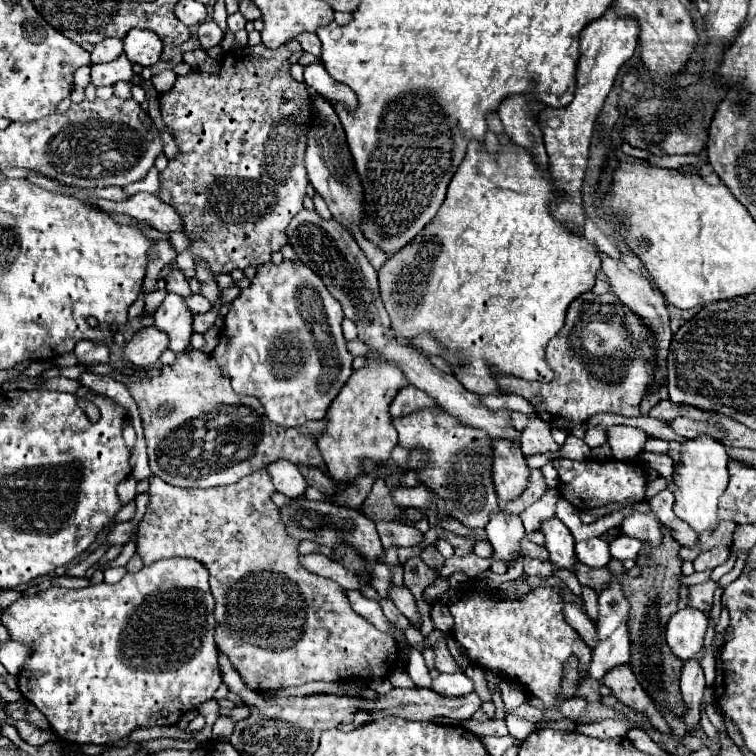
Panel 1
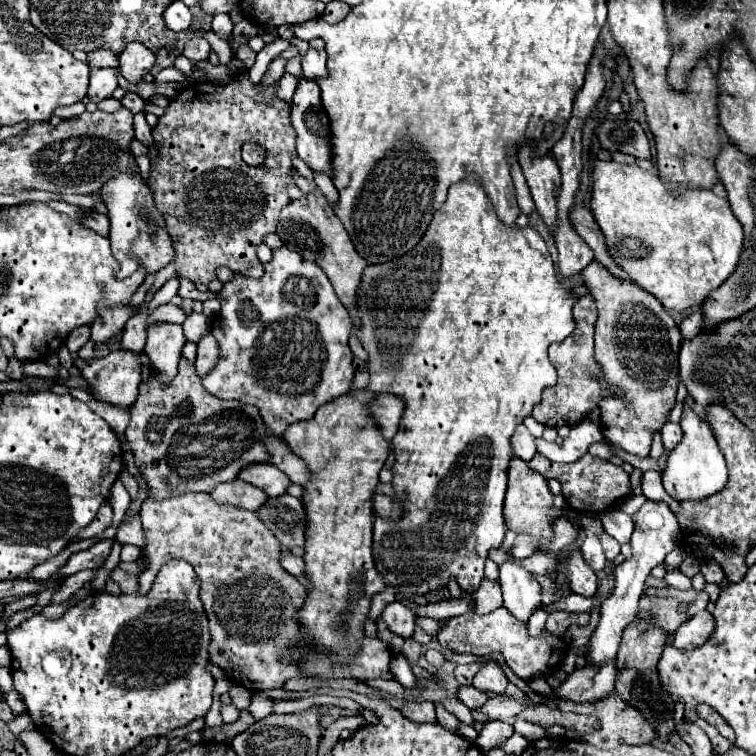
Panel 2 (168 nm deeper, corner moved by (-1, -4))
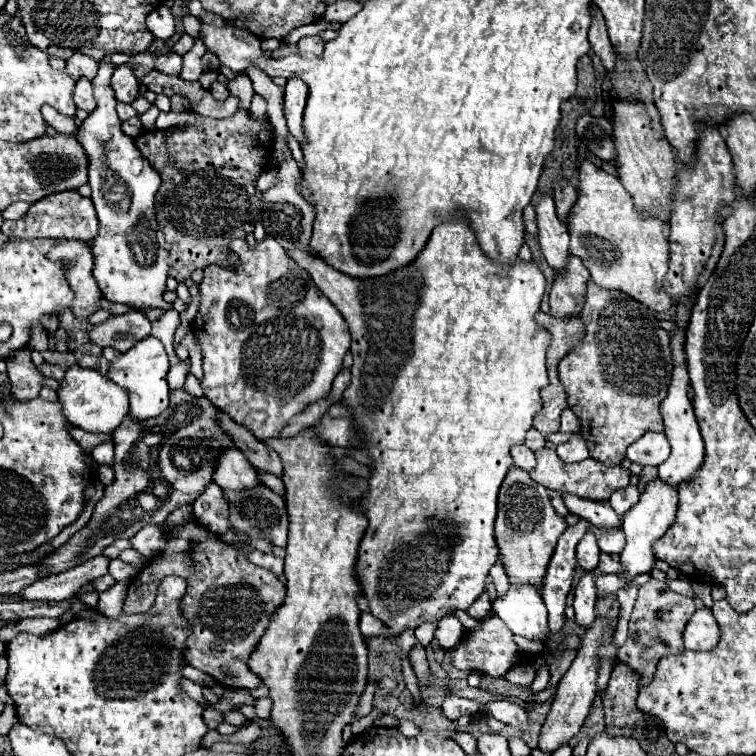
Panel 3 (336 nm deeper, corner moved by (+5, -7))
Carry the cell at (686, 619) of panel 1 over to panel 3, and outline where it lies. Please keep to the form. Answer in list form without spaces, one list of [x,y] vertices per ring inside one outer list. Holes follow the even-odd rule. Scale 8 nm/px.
[[[700,608],[684,630],[684,648],[688,650],[710,650],[720,638],[718,624],[708,608]]]

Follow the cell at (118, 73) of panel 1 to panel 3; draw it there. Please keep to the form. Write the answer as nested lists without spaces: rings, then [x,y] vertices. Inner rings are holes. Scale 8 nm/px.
[[[80,78],[74,90],[74,102],[78,108],[92,112],[96,108],[96,100],[94,100],[94,84],[90,80]]]

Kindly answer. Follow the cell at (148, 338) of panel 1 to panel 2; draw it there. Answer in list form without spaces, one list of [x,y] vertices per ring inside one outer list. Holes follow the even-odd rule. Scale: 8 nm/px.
[[[112,351],[106,357],[100,359],[78,359],[76,365],[82,373],[82,377],[88,383],[88,391],[92,393],[94,399],[116,405],[116,407],[132,407],[136,397],[138,397],[138,379],[140,379],[140,357],[142,353],[132,353],[132,351]]]

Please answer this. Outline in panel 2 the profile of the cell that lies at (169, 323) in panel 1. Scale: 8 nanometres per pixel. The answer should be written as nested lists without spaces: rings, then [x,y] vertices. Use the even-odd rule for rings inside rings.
[[[152,325],[148,329],[148,341],[144,347],[144,353],[150,359],[150,367],[158,373],[160,383],[168,385],[172,377],[178,373],[178,361],[180,351],[184,347],[186,339],[180,325]]]

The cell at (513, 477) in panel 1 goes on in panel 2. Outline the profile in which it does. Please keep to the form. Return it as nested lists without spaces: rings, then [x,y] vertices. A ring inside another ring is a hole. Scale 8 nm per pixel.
[[[514,457],[510,461],[508,469],[508,491],[506,491],[506,501],[504,501],[504,519],[506,527],[512,529],[514,533],[526,533],[538,541],[538,549],[546,547],[552,539],[552,523],[560,517],[558,509],[554,509],[554,495],[548,489],[548,481],[540,475],[534,473],[526,461]]]

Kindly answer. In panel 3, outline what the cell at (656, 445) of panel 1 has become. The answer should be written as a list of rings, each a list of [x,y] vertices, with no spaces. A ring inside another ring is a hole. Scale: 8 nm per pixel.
[[[588,280],[586,284],[586,300],[580,312],[580,320],[586,326],[586,336],[578,348],[574,348],[568,356],[560,360],[560,382],[568,392],[570,408],[580,418],[580,434],[588,442],[590,456],[604,462],[606,466],[618,466],[624,460],[626,448],[630,444],[640,440],[640,436],[650,430],[660,432],[664,428],[662,414],[658,408],[668,394],[674,368],[670,334],[660,328],[660,320],[648,306],[628,298],[620,290],[600,288],[594,280]]]

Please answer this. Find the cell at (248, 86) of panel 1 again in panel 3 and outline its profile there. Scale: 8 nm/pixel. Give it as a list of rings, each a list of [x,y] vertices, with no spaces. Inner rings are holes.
[[[238,110],[224,120],[192,114],[196,116],[196,124],[146,132],[144,140],[136,138],[138,150],[162,178],[156,194],[156,218],[166,236],[166,250],[170,252],[168,272],[178,282],[190,278],[198,268],[204,270],[208,264],[222,268],[234,268],[238,264],[230,242],[246,240],[256,222],[260,222],[258,212],[262,210],[264,194],[254,184],[270,162],[272,146],[268,116],[254,118],[250,110]]]

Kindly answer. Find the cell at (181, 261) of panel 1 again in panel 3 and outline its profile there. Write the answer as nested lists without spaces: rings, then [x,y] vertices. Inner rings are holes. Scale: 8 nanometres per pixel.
[[[104,58],[96,78],[92,80],[98,106],[78,130],[78,140],[90,158],[90,198],[100,220],[100,230],[92,240],[92,252],[96,258],[94,278],[102,290],[102,296],[110,302],[122,302],[138,310],[169,310],[173,308],[172,303],[162,300],[170,268],[168,250],[164,248],[164,234],[160,232],[154,210],[154,196],[160,188],[160,176],[138,152],[134,140],[120,128],[120,118],[116,116],[116,98],[110,86],[112,72],[114,68],[110,66],[110,58]],[[114,200],[130,200],[128,210],[114,206]]]

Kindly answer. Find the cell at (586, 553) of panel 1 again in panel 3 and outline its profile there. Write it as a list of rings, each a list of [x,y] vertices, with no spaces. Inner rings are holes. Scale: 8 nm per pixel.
[[[586,530],[584,538],[578,542],[578,548],[576,548],[578,564],[580,564],[584,570],[592,572],[592,570],[596,570],[596,566],[598,566],[598,556],[600,556],[600,548],[598,548],[598,544],[596,544],[596,536],[594,536],[592,530]]]

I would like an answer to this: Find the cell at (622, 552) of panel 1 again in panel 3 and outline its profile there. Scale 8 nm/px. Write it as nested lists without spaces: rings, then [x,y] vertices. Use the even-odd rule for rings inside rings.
[[[562,494],[562,500],[566,504],[566,508],[588,520],[590,524],[594,524],[596,528],[604,528],[604,530],[612,530],[612,528],[620,528],[622,518],[612,510],[612,506],[608,502],[594,502],[594,500],[584,500],[580,496],[572,496],[572,494]]]

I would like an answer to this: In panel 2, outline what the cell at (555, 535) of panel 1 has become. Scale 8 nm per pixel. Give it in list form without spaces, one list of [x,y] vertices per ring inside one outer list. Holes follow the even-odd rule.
[[[574,551],[568,559],[568,575],[570,575],[570,587],[574,593],[582,597],[592,597],[598,589],[598,577],[592,571],[592,567],[582,559],[580,551]]]

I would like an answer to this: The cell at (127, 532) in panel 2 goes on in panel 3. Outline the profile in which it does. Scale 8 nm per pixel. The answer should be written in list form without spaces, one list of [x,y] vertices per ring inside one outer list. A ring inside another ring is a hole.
[[[144,526],[136,536],[130,538],[130,544],[134,550],[138,550],[142,556],[154,556],[164,550],[164,532],[156,526]]]

